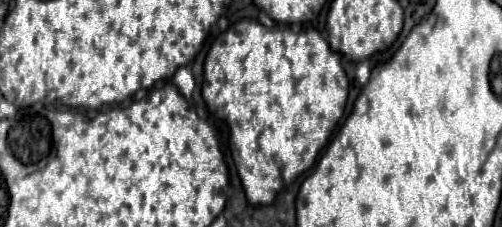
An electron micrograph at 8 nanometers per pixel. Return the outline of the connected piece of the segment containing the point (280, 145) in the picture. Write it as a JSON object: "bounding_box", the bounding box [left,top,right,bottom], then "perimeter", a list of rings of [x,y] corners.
{"bounding_box":[202,20,348,206],"perimeter":[[[242,20],[238,24],[234,24],[230,30],[222,32],[208,56],[206,56],[206,62],[204,62],[204,84],[202,84],[202,98],[210,110],[212,116],[216,116],[218,120],[224,120],[228,124],[228,130],[230,130],[230,152],[232,152],[232,158],[234,158],[234,166],[238,170],[238,176],[242,180],[242,188],[246,192],[246,198],[252,206],[268,206],[276,200],[276,196],[282,192],[282,188],[286,188],[292,180],[296,180],[302,172],[310,170],[320,154],[320,150],[328,144],[330,136],[332,136],[332,130],[334,126],[338,126],[338,120],[342,118],[344,114],[344,106],[346,106],[346,98],[348,98],[348,78],[342,70],[342,64],[340,64],[340,54],[332,52],[328,42],[312,28],[308,30],[294,30],[290,26],[276,26],[272,30],[264,28],[260,22],[256,20]]]}

